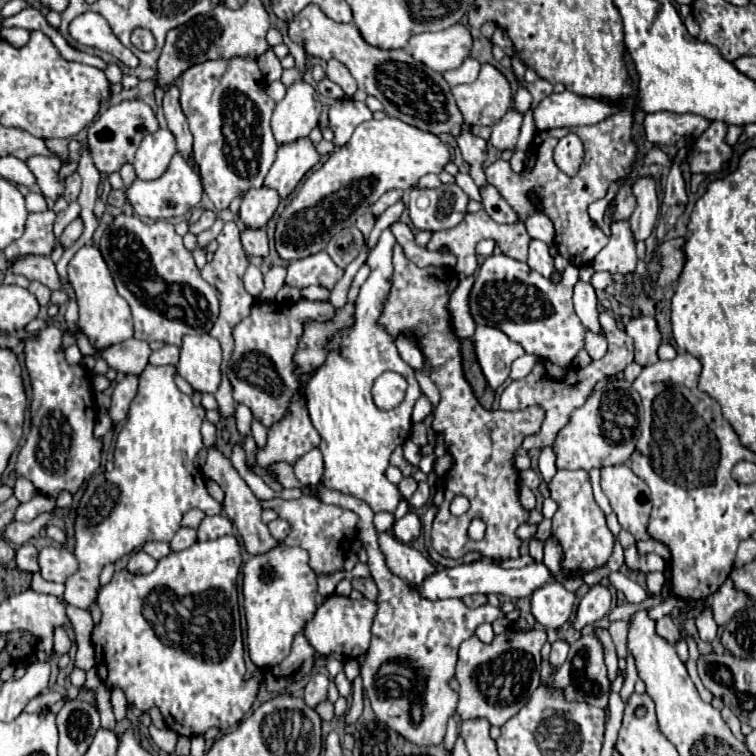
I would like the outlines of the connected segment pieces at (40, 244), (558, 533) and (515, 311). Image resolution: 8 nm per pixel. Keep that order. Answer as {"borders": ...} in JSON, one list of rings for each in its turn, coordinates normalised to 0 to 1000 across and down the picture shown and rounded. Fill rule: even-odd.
{"borders":[[[[61,278],[56,283],[37,283],[32,310],[5,331],[8,349],[16,352],[26,339],[66,339],[71,328],[71,288],[74,283],[69,278]]],[[[738,622],[735,630],[725,638],[725,648],[728,648],[730,661],[738,664],[738,669],[741,669],[730,685],[730,709],[738,714],[738,720],[746,728],[746,743],[743,743],[746,759],[767,762],[775,754],[783,754],[783,751],[799,746],[810,733],[815,712],[804,701],[799,680],[794,677],[794,672],[786,664],[778,624]]],[[[651,336],[640,344],[622,386],[622,407],[630,429],[656,431],[672,447],[690,455],[698,468],[712,468],[735,484],[754,484],[765,463],[772,458],[775,434],[757,405],[757,386],[765,370],[765,354],[751,352],[743,373],[733,378],[709,362],[693,347],[683,347],[667,336]]]]}

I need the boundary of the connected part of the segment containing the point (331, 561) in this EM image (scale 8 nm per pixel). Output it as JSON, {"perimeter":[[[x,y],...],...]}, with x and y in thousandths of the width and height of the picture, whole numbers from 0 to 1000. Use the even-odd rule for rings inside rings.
{"perimeter":[[[399,656],[394,661],[376,661],[376,659],[360,659],[360,661],[347,661],[347,672],[362,675],[370,685],[384,690],[386,704],[378,709],[376,720],[378,722],[394,722],[402,725],[410,735],[410,751],[418,759],[426,757],[442,757],[442,754],[454,753],[458,728],[466,722],[468,709],[471,709],[471,693],[474,683],[463,675],[447,672],[429,667],[421,659],[413,656]]]}

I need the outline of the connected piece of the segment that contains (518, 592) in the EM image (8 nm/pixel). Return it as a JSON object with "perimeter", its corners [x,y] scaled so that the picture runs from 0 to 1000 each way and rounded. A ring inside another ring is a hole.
{"perimeter":[[[632,741],[624,746],[608,746],[601,751],[582,751],[577,759],[563,765],[556,775],[548,775],[561,791],[611,791],[619,786],[667,786],[672,791],[701,788],[706,780],[720,775],[720,746],[698,746],[693,751],[664,751],[653,741]]]}

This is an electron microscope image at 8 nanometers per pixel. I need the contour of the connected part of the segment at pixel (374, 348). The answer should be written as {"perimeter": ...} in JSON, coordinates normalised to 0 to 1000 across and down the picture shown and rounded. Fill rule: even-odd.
{"perimeter":[[[508,304],[484,344],[492,360],[476,381],[468,407],[468,429],[444,437],[444,442],[434,450],[429,481],[423,481],[402,508],[405,542],[426,579],[421,590],[429,601],[426,643],[452,653],[466,653],[481,661],[495,677],[519,679],[530,661],[530,653],[524,642],[508,632],[508,622],[513,619],[513,606],[521,593],[529,590],[529,582],[540,579],[545,540],[558,524],[558,516],[548,500],[548,489],[526,471],[519,447],[503,431],[497,431],[505,399],[516,384],[521,323],[524,315],[519,307]],[[511,489],[532,495],[540,505],[534,532],[516,545],[500,542],[489,524],[492,505],[503,497],[503,492]]]}

